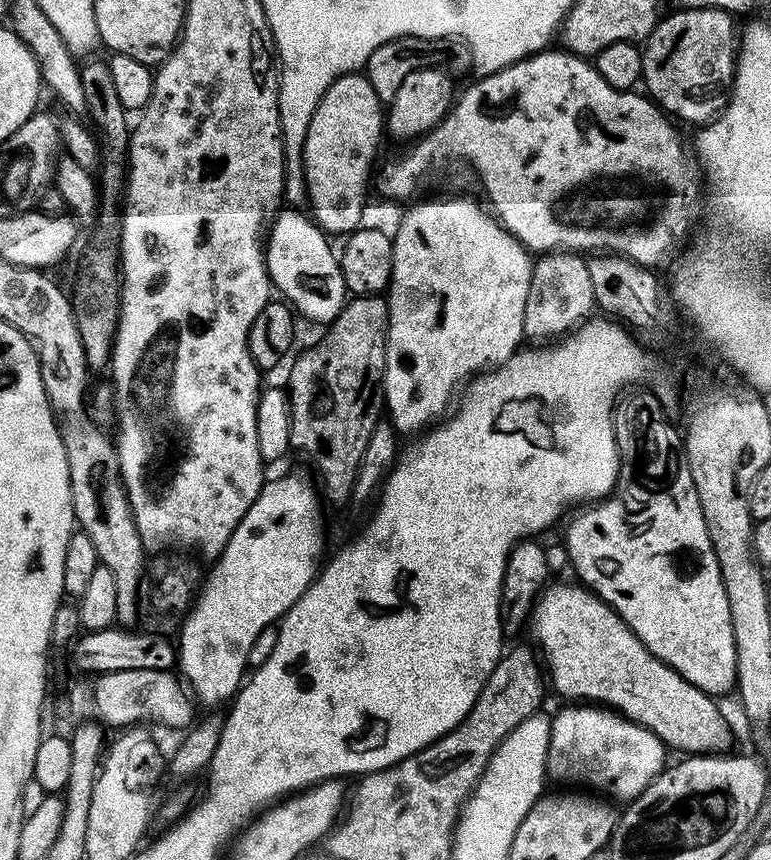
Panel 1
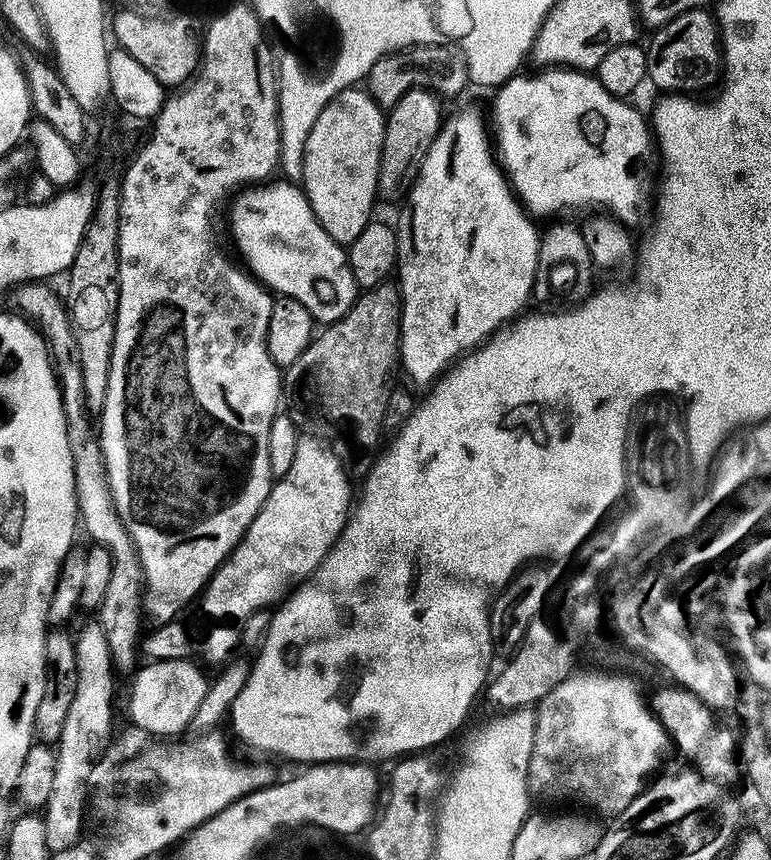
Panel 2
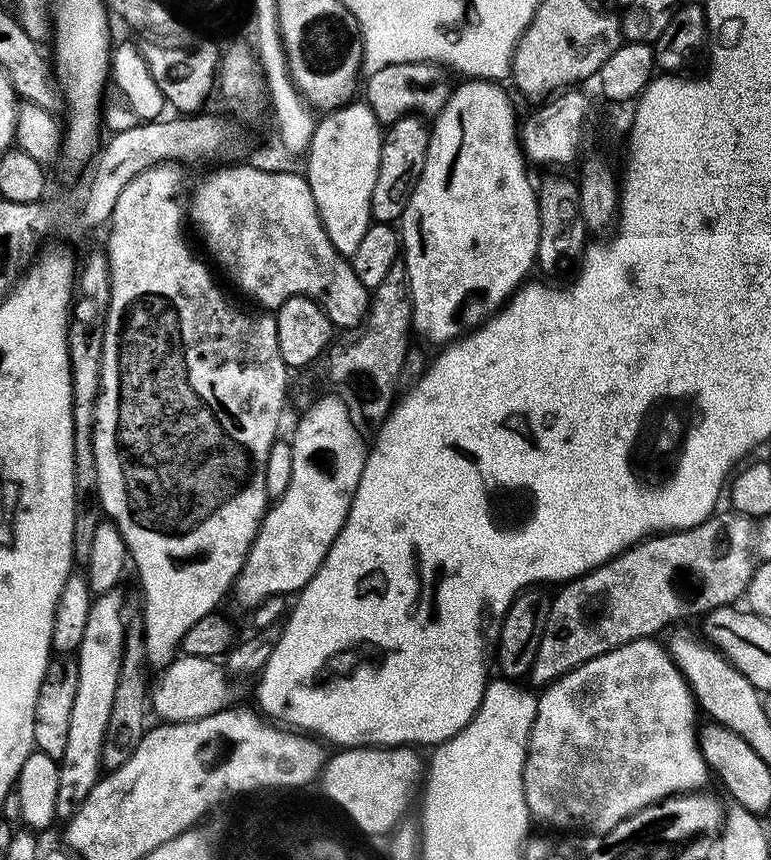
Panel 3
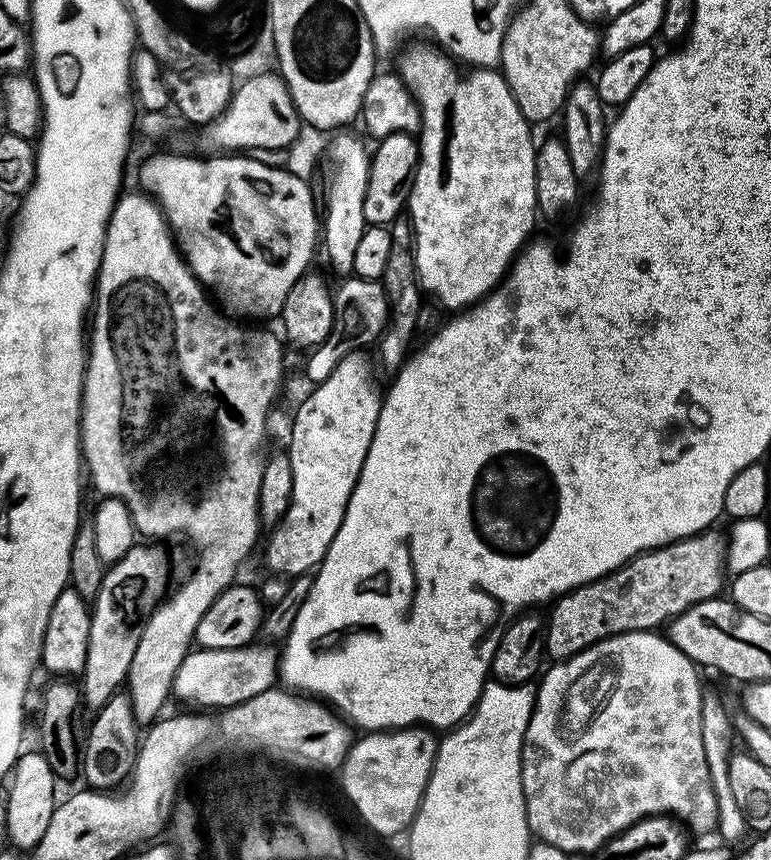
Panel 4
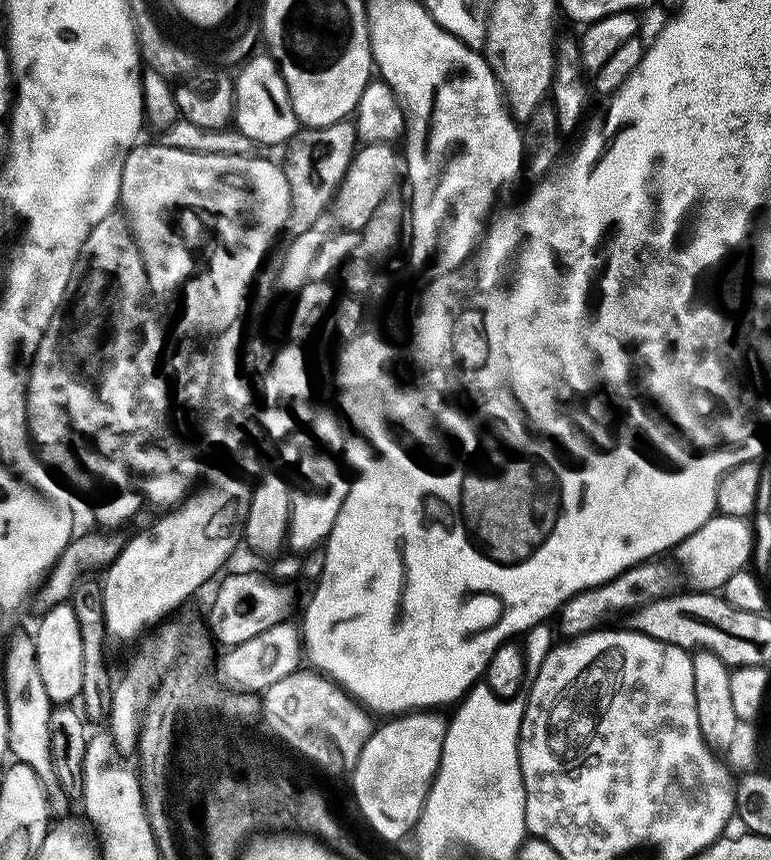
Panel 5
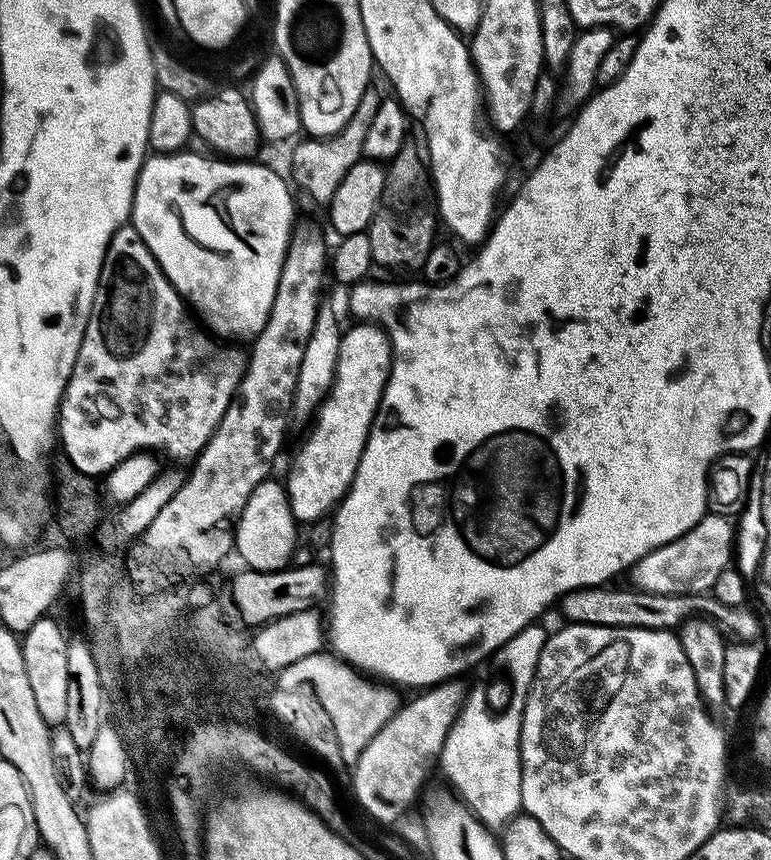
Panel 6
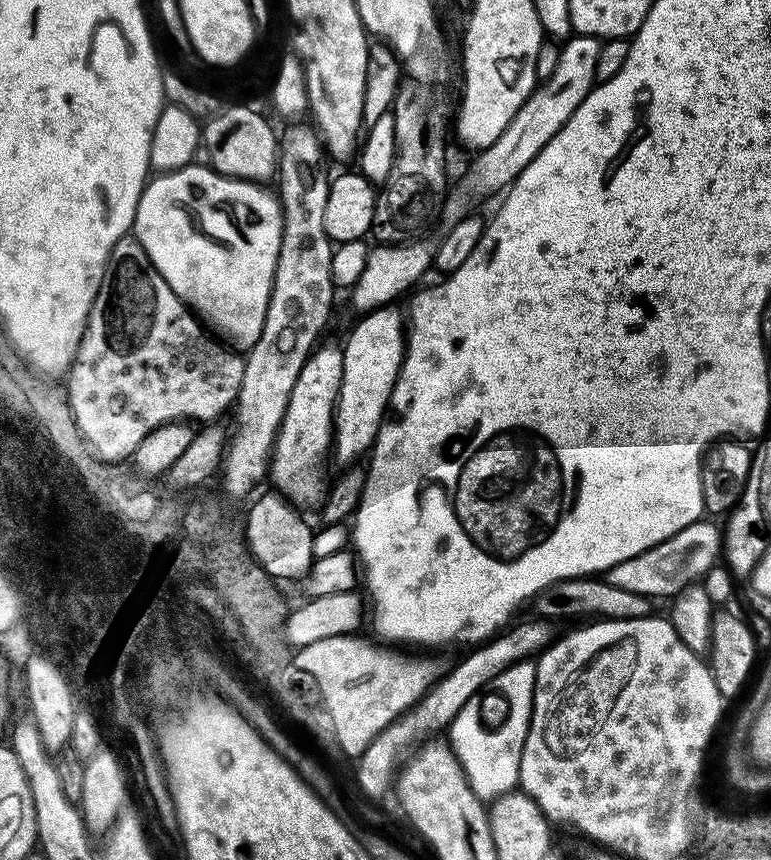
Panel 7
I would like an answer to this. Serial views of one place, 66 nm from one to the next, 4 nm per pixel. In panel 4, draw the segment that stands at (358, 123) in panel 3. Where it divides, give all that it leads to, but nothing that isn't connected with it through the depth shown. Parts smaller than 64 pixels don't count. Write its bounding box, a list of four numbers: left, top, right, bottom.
[322,130,371,278]

